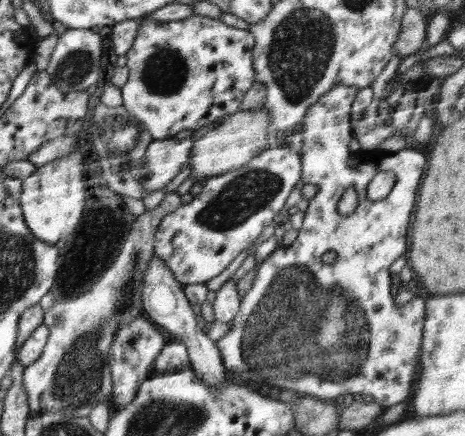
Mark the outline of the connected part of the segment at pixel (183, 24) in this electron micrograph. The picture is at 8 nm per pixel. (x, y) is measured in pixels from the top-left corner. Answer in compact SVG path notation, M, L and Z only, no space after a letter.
M196 14L178 21L160 23L152 22L152 20L139 20L139 22L140 28L138 30L138 35L136 36L136 39L134 39L131 49L125 54L127 60L126 67L128 67L129 75L127 76L126 85L120 88L123 102L122 106L140 120L154 141L172 139L174 135L178 134L181 130L196 131L199 128L202 128L202 126L206 126L207 124L216 121L217 118L224 118L226 115L234 114L234 112L238 110L240 102L243 102L242 96L246 95L257 83L256 65L253 62L253 48L256 44L256 40L249 31L226 26L226 24L222 24L220 19L214 20L214 18Z

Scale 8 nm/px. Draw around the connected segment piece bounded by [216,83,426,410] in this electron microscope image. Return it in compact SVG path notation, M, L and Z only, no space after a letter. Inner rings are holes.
M340 83L334 86L325 96L318 99L301 120L298 131L300 131L303 136L301 153L304 182L305 184L316 184L316 186L318 186L318 192L309 200L302 228L298 232L298 238L294 240L293 244L288 246L280 245L266 260L263 260L256 266L258 269L256 280L252 283L250 290L241 297L238 314L230 322L231 329L228 331L228 334L225 334L224 337L216 342L230 380L244 382L247 386L250 386L250 389L253 389L250 384L256 382L260 386L258 393L266 394L267 398L271 398L270 391L274 386L278 386L275 388L275 391L278 393L281 393L283 388L287 388L304 394L311 394L313 397L319 399L336 398L339 401L347 393L352 393L353 395L361 393L373 396L373 402L379 404L386 410L394 406L394 404L406 400L408 396L412 396L412 384L414 384L416 370L418 370L418 362L420 362L420 342L422 342L422 337L424 336L424 300L414 296L408 303L396 306L394 300L392 300L392 294L390 294L392 280L390 280L388 268L390 268L390 264L392 264L394 260L406 252L408 224L410 224L410 216L412 216L412 210L414 210L416 192L418 192L418 186L420 186L420 180L422 180L422 174L424 174L426 156L424 156L422 152L418 152L418 150L409 148L386 154L385 157L374 161L365 158L362 153L350 153L349 144L354 136L351 124L351 107L358 92L360 92L358 87L346 87ZM384 170L392 170L392 172L394 172L394 186L386 198L372 201L366 196L366 188L372 178L374 178L378 172L384 172ZM349 186L353 186L354 190L356 190L359 203L354 212L348 214L348 216L344 216L338 213L337 204L342 193ZM328 250L335 250L337 254L337 259L332 264L325 264L322 261L322 254L328 252Z

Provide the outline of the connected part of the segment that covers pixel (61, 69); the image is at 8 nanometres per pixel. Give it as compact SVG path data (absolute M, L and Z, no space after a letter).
M67 29L64 33L60 33L48 67L45 69L56 89L64 93L81 92L92 85L100 85L102 80L101 48L100 34L96 34L91 29Z

